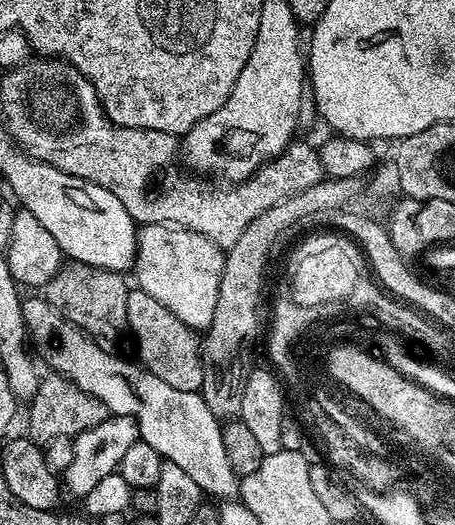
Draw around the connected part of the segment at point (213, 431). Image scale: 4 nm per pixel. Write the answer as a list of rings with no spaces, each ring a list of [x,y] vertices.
[[[30,294],[30,297],[27,295],[23,299],[22,317],[26,323],[29,343],[35,353],[38,351],[42,355],[43,365],[51,364],[50,368],[55,373],[66,377],[80,391],[98,397],[107,406],[110,414],[133,417],[138,423],[141,443],[152,446],[152,450],[162,455],[163,461],[180,466],[207,497],[220,496],[220,500],[225,502],[239,495],[240,478],[232,470],[232,462],[228,462],[228,443],[226,444],[225,438],[222,437],[222,428],[218,425],[221,424],[219,417],[214,416],[212,410],[208,410],[201,391],[176,390],[176,386],[168,386],[168,382],[156,378],[156,374],[143,368],[141,363],[133,359],[121,360],[120,357],[105,352],[98,345],[101,343],[97,339],[87,336],[81,328],[64,318],[64,314],[60,314],[60,310],[52,307],[41,295]]]

